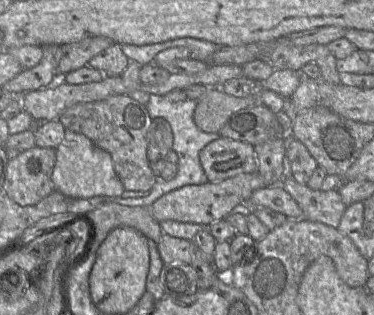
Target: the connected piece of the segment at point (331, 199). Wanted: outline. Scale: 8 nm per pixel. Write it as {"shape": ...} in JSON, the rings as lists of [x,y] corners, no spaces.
{"shape":[[[288,173],[281,180],[281,185],[301,208],[303,219],[338,227],[346,209],[338,189],[313,190],[298,183]]]}

